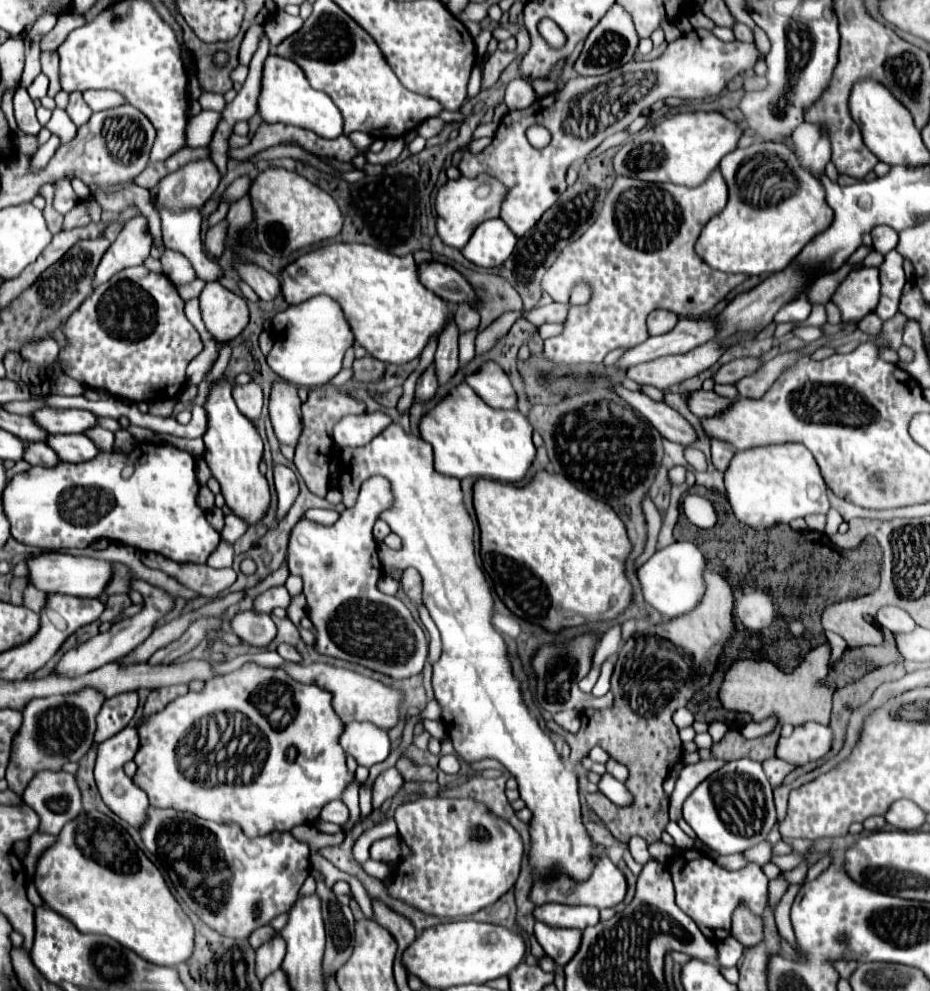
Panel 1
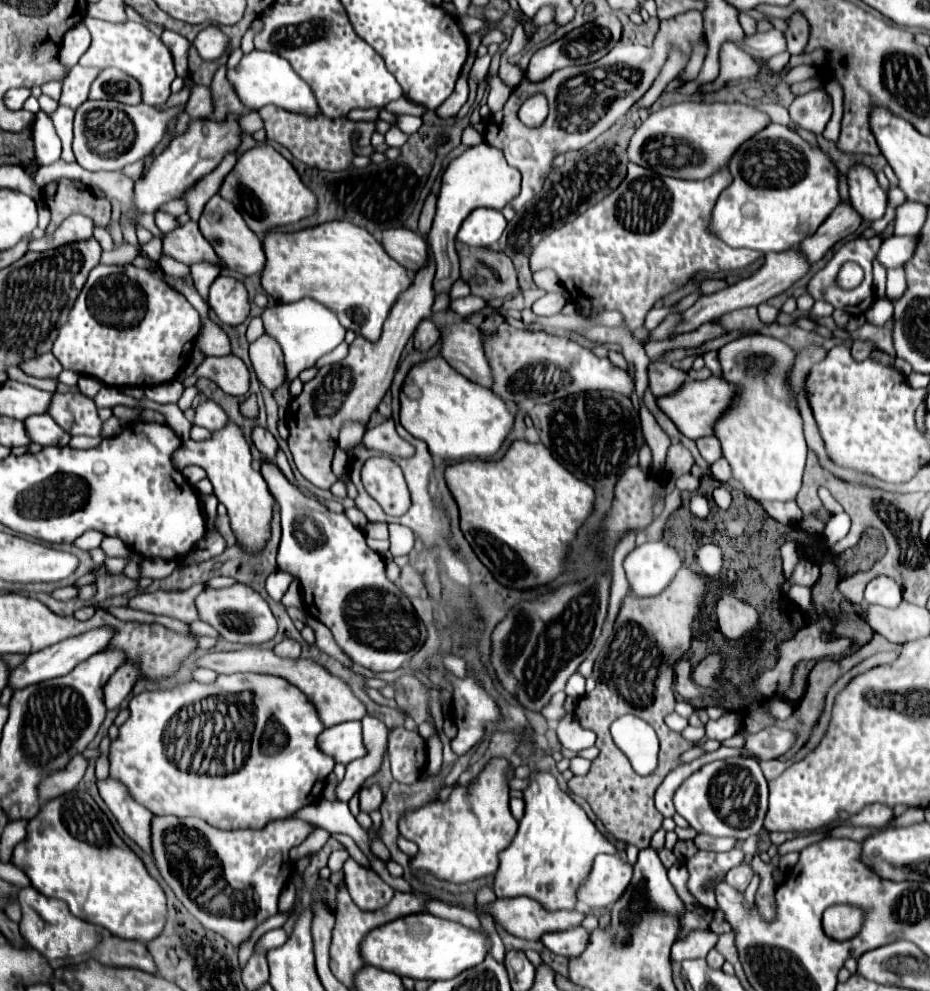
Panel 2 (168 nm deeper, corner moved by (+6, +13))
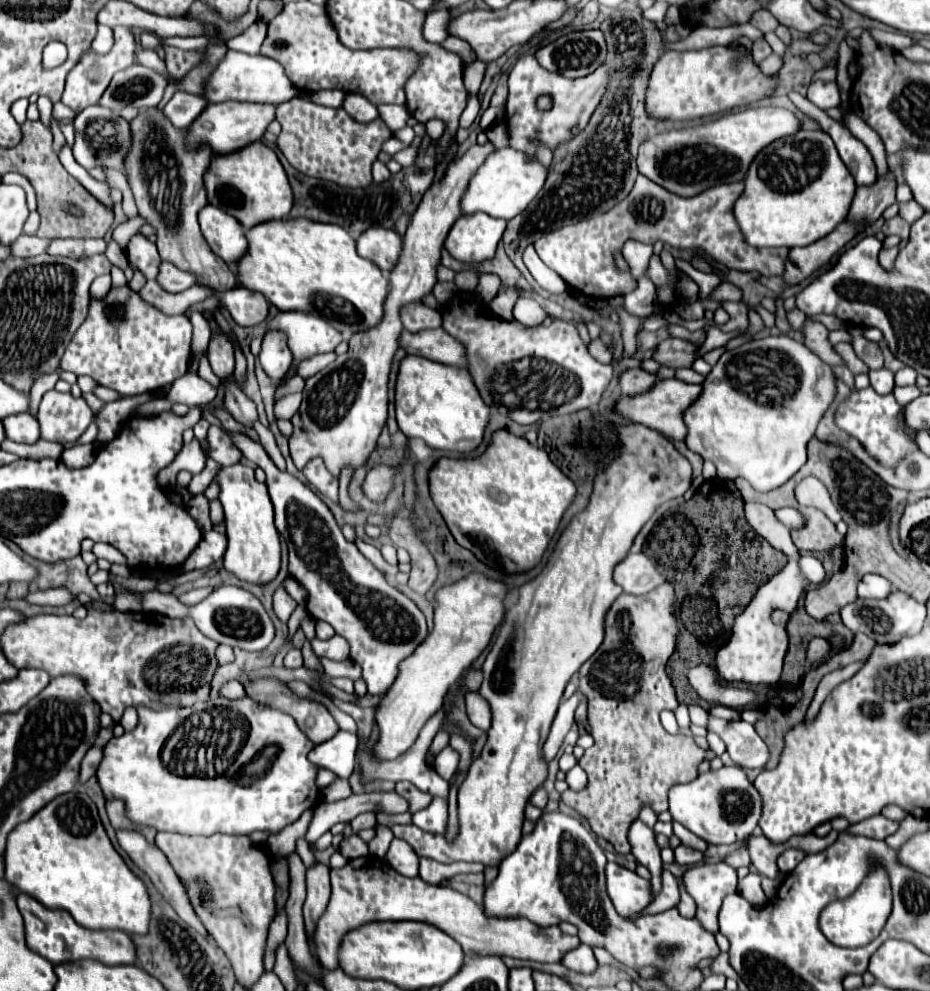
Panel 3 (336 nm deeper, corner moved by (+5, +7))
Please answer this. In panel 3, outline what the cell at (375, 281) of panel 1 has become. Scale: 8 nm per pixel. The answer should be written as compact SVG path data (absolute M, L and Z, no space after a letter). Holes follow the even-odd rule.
M298 218L286 222L266 222L266 226L246 230L246 238L250 242L250 252L246 252L242 262L238 262L238 278L246 288L262 292L278 310L310 310L334 326L346 340L356 332L364 332L380 324L390 280L374 262L356 252L356 240L342 226ZM336 298L344 302L340 308L336 308Z

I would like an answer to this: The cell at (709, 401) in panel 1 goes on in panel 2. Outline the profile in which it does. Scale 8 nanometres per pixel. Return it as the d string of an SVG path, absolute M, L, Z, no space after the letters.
M651 362L647 366L647 378L653 396L667 396L687 382L687 374L683 370L673 368L667 362L657 362L657 364Z

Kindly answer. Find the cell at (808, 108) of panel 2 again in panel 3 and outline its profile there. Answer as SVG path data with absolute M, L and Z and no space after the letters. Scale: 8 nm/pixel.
M812 82L808 88L808 96L806 96L812 104L816 104L820 110L828 110L828 108L836 108L840 106L840 94L838 94L838 86L836 82Z

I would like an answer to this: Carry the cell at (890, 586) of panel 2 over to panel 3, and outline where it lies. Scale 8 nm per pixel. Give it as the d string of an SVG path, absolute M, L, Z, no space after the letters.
M868 574L868 576L864 576L862 584L858 584L858 596L860 598L882 600L882 598L888 598L888 594L892 594L892 592L894 592L892 584L878 574Z

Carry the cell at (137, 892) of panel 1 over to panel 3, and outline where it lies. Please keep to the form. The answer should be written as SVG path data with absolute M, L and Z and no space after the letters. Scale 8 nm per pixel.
M72 794L58 796L42 810L38 810L34 818L22 822L22 826L16 826L14 832L10 832L10 842L4 852L6 880L10 884L16 884L20 892L30 894L32 898L42 902L46 908L68 910L72 918L84 928L122 930L130 936L148 934L152 918L152 902L144 882L124 864L122 856L114 850L94 808L86 806L86 810L76 810L78 806L74 806L74 802L78 800Z

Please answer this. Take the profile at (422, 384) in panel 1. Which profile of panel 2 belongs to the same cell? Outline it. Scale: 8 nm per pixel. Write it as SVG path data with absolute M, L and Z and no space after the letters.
M423 320L413 334L413 344L417 350L429 350L439 340L439 330L431 320Z

